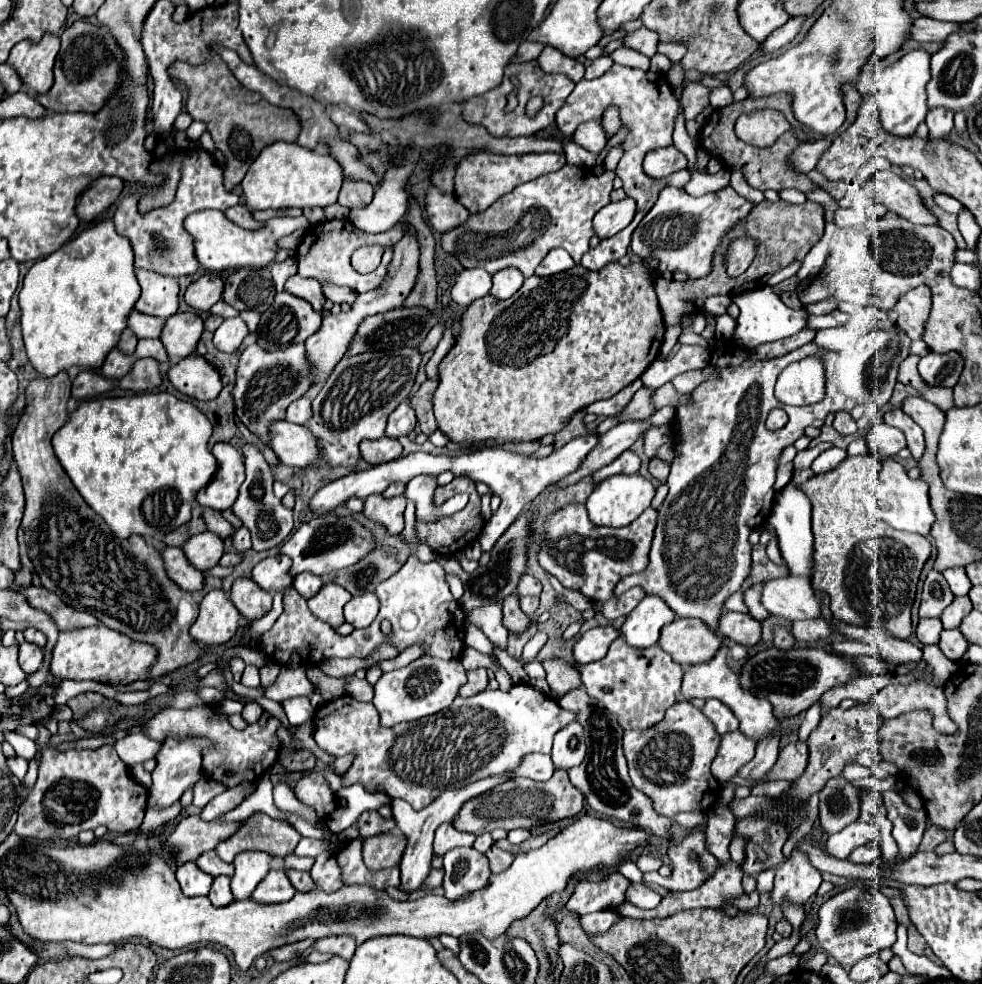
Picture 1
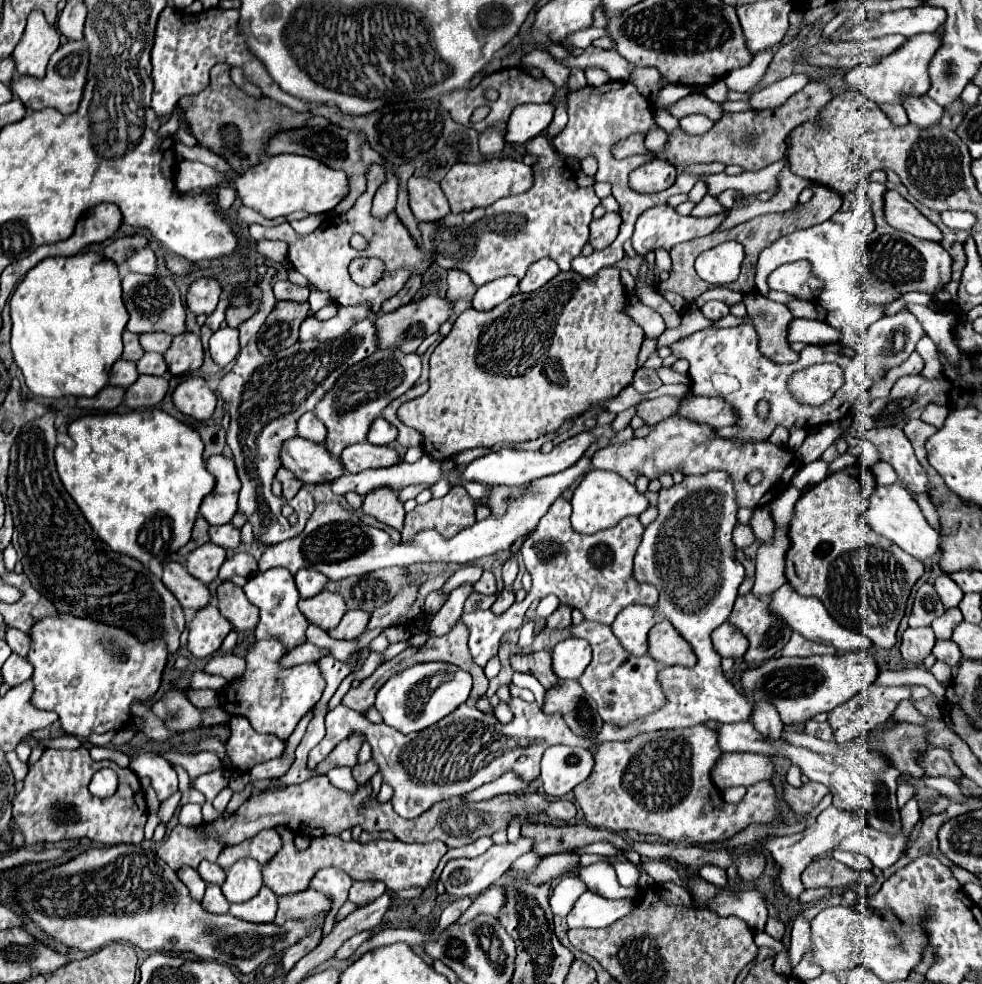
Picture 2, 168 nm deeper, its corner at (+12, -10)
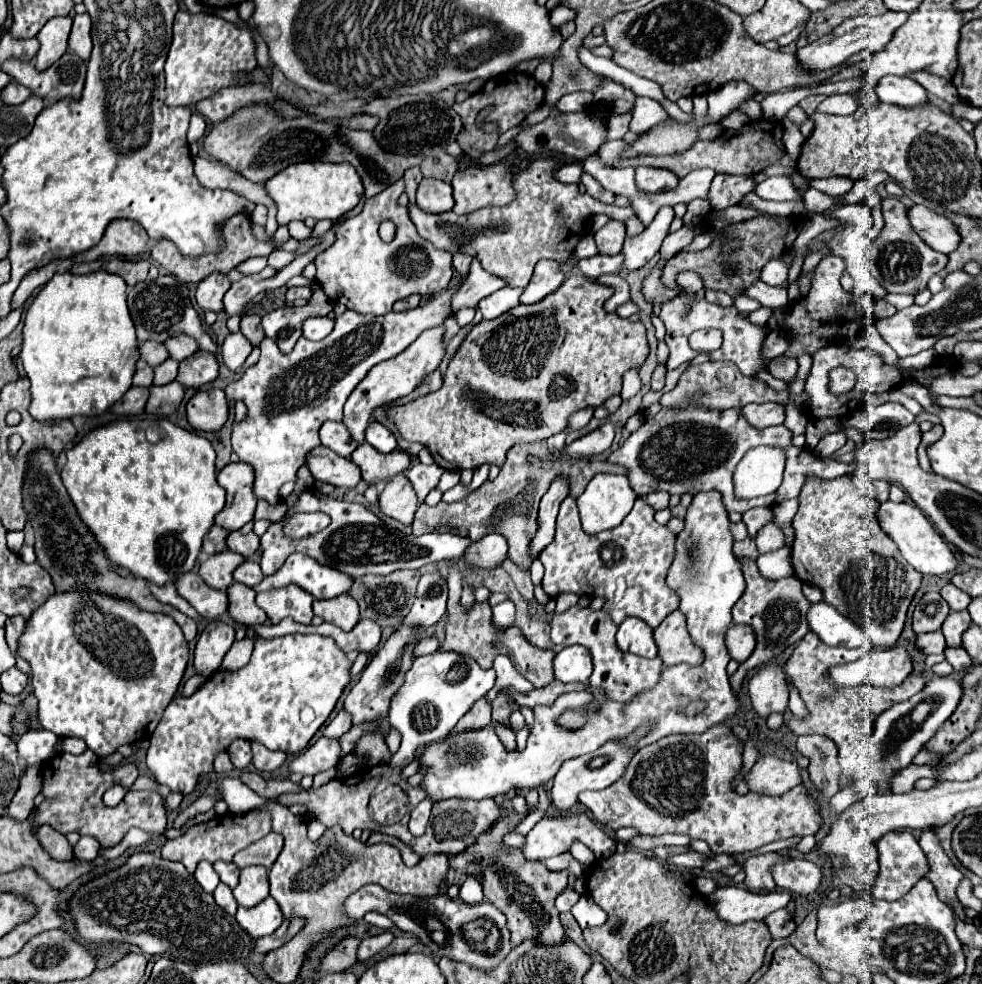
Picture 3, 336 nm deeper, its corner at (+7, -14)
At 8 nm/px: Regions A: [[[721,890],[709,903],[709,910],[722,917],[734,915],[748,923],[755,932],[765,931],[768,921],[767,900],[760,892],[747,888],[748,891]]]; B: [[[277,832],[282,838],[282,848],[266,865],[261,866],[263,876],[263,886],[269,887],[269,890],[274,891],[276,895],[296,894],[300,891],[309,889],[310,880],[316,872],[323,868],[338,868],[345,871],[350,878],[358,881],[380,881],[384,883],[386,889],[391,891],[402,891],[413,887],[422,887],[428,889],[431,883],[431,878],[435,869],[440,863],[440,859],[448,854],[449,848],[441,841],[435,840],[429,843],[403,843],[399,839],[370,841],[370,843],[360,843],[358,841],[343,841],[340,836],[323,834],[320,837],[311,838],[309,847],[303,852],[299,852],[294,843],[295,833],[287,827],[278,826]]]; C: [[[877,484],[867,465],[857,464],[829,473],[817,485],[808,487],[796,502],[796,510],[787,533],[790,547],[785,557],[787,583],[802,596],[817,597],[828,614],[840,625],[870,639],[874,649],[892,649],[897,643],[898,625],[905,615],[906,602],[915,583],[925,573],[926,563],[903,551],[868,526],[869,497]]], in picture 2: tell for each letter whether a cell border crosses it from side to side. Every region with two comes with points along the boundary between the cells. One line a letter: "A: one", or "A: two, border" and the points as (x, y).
A: one
B: one
C: one

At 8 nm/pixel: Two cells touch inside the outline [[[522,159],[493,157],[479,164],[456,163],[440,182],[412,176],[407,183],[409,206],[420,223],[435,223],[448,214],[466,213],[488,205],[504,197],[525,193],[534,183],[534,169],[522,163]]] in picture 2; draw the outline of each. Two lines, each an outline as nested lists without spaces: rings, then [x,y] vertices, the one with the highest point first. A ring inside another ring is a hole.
[[[493,157],[479,164],[456,163],[439,182],[448,200],[451,213],[466,213],[488,205],[504,197],[525,193],[534,183],[534,169],[522,163],[522,159]]]
[[[412,176],[407,183],[409,206],[420,223],[435,223],[450,214],[451,210],[439,182]]]

